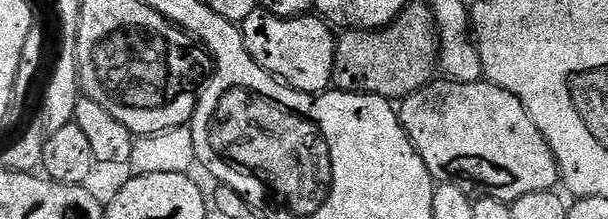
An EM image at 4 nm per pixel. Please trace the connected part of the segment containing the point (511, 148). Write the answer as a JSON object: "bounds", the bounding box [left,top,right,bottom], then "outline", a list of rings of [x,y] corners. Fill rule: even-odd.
{"bounds":[400,78,559,202],"outline":[[[438,78],[427,84],[426,87],[421,88],[418,92],[413,92],[410,96],[407,96],[405,100],[401,101],[400,115],[402,118],[402,125],[408,134],[408,138],[412,142],[412,146],[418,151],[420,158],[424,162],[424,166],[428,166],[431,176],[434,177],[438,184],[460,186],[460,190],[464,190],[471,196],[471,198],[491,196],[497,200],[512,202],[516,198],[524,198],[524,194],[549,192],[559,183],[558,163],[552,154],[552,150],[548,146],[548,142],[544,138],[544,134],[540,134],[536,122],[532,122],[532,118],[524,110],[524,106],[520,102],[520,98],[516,98],[508,90],[504,90],[500,86],[496,86],[489,82],[476,81],[461,84],[461,82],[456,80]]]}

